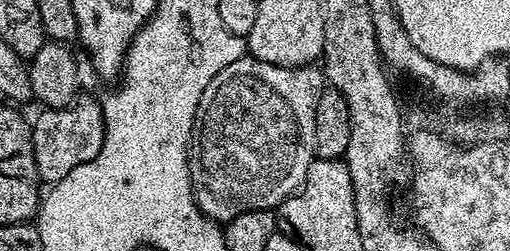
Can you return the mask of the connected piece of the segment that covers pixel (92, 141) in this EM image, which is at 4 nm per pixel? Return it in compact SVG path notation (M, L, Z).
M81 95L71 106L66 108L50 108L45 107L44 113L32 124L32 141L34 142L34 162L36 163L36 175L42 181L45 180L45 185L51 186L57 184L62 178L66 178L66 174L70 174L70 170L74 170L74 166L82 166L89 164L98 154L98 150L102 150L102 142L104 141L104 112L100 108L100 100L97 97Z

